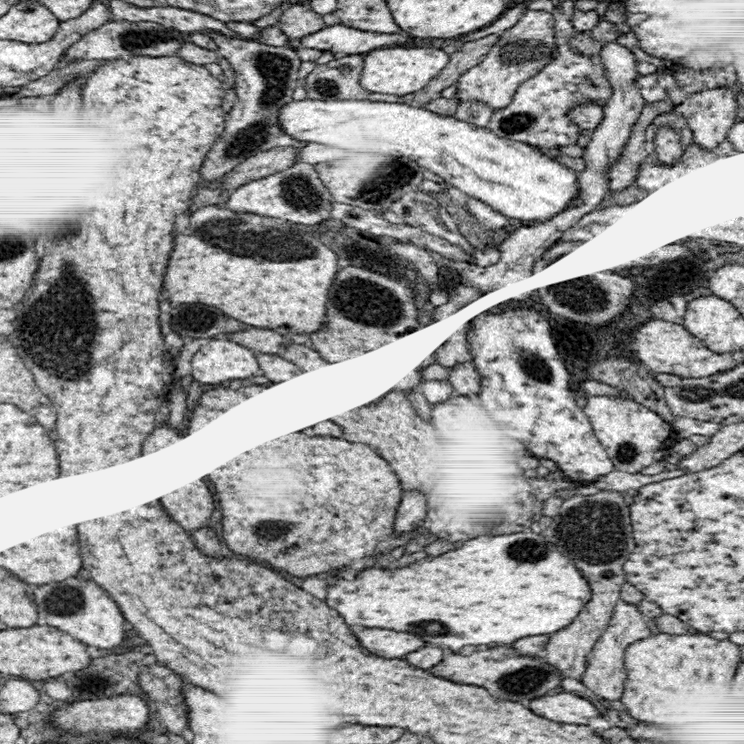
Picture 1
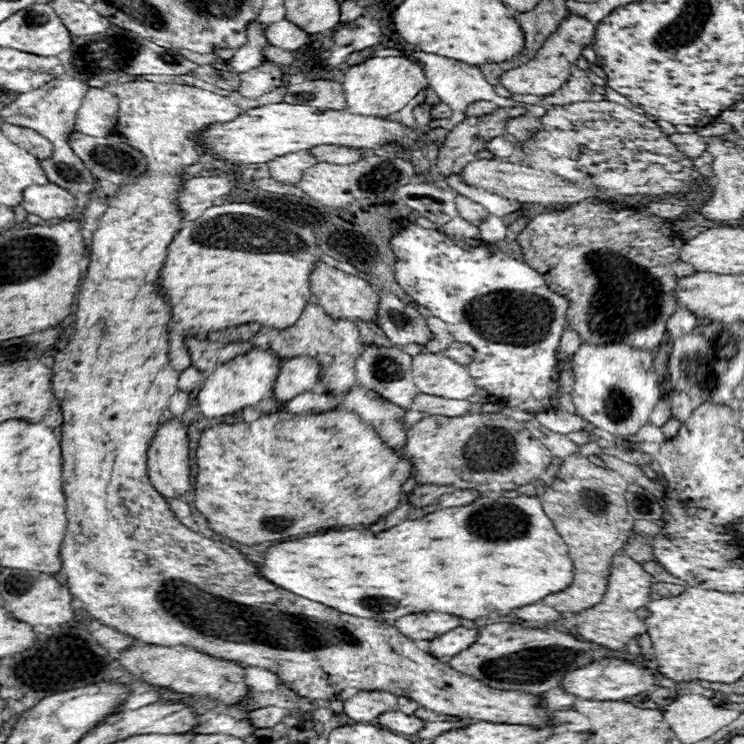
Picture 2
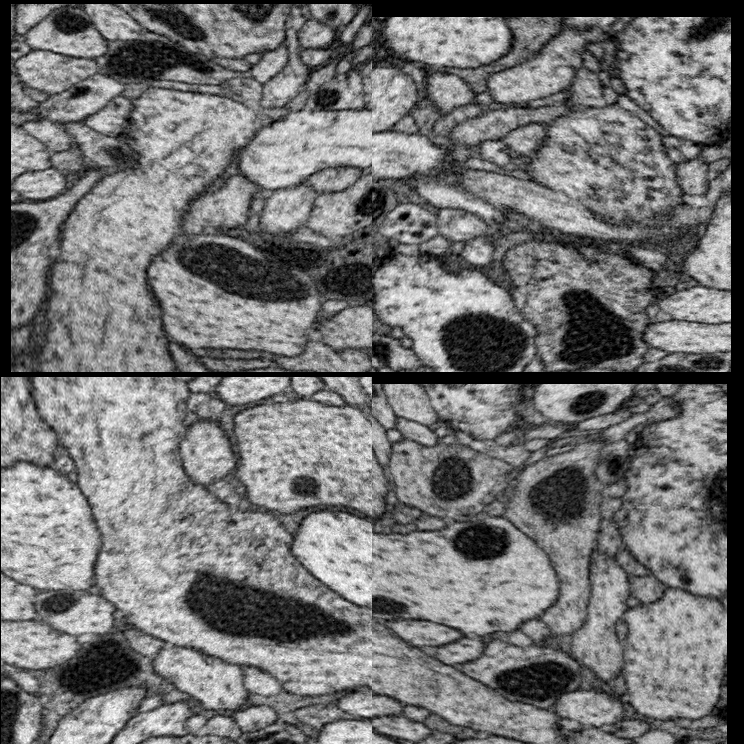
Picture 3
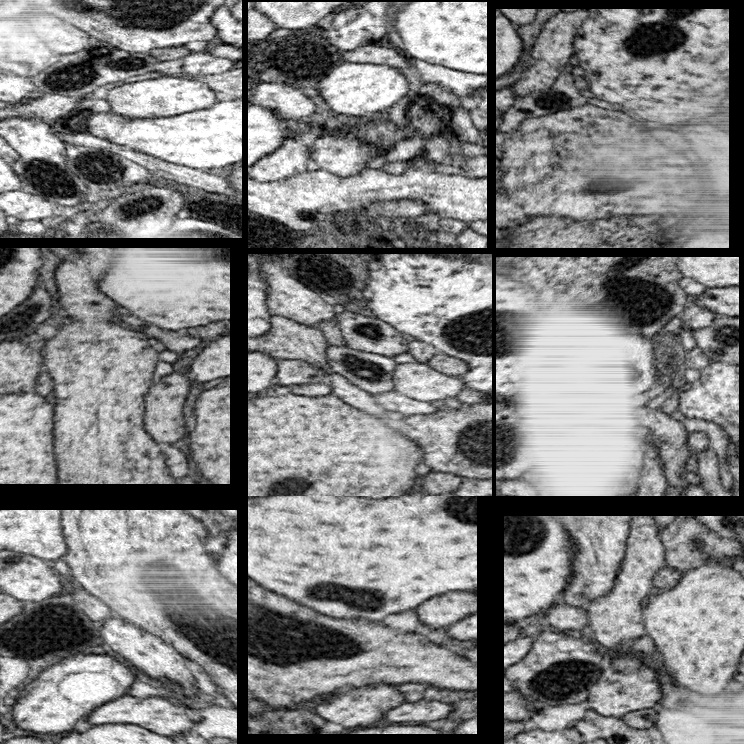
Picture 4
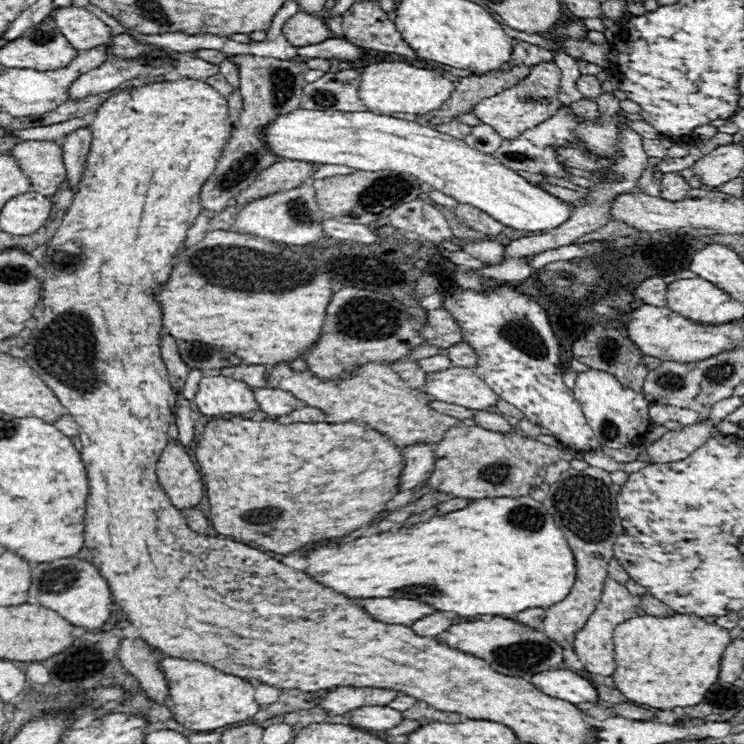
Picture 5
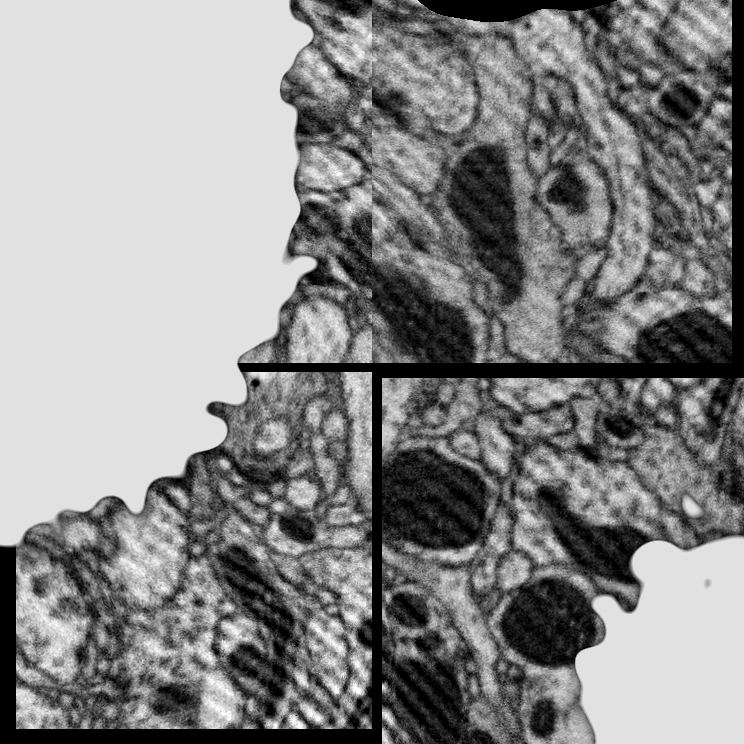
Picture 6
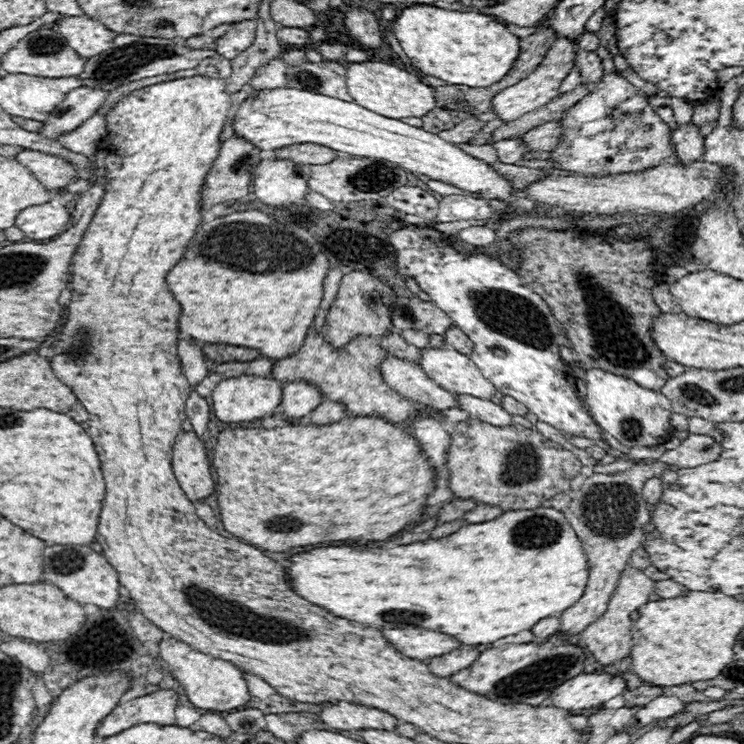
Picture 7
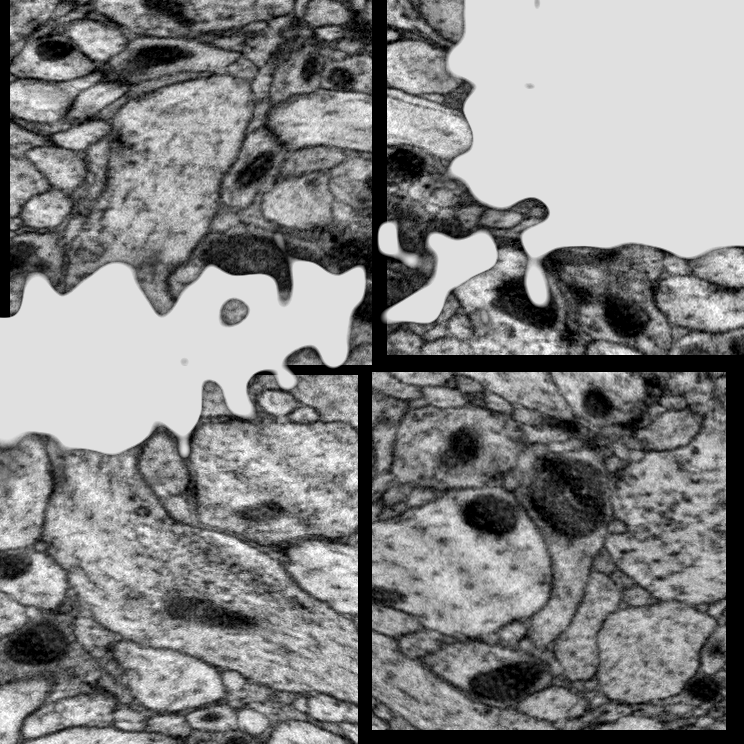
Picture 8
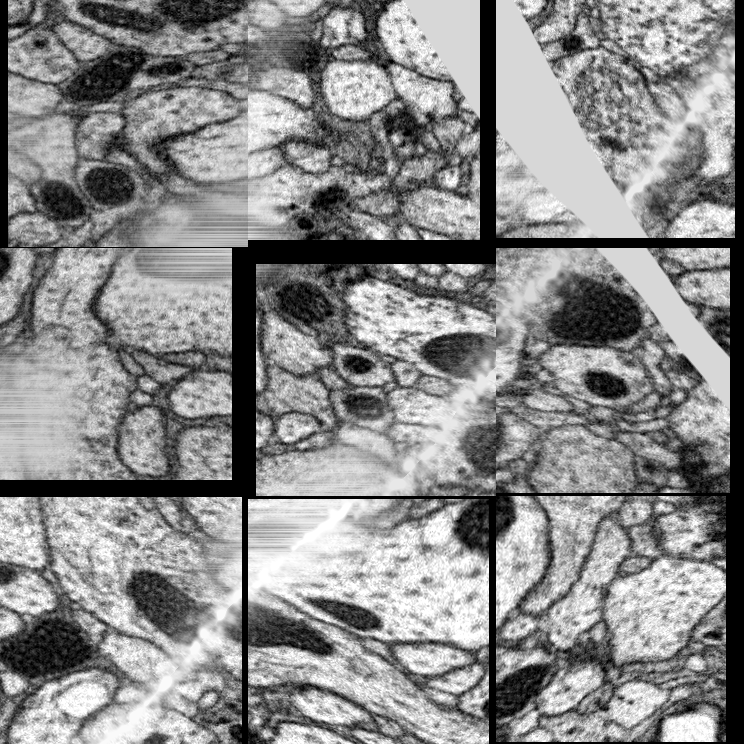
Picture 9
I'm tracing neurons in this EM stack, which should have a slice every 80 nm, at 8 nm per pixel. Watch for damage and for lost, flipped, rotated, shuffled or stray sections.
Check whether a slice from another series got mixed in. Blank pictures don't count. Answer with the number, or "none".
6

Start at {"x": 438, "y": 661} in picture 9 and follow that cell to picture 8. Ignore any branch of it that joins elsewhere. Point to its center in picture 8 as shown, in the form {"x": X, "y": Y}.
{"x": 389, "y": 622}

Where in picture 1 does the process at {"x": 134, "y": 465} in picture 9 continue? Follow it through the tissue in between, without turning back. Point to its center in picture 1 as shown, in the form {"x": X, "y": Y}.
{"x": 184, "y": 495}

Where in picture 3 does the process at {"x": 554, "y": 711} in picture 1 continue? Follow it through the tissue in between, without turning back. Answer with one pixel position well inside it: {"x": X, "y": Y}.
{"x": 590, "y": 707}

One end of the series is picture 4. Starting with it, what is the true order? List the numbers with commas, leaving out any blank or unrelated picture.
4, 9, 2, 3, 7, 8, 5, 1

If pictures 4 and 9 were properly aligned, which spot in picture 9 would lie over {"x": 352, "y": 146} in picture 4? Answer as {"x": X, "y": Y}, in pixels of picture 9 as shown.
{"x": 332, "y": 142}

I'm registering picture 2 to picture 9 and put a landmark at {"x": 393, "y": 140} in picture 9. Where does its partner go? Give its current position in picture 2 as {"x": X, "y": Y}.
{"x": 428, "y": 117}

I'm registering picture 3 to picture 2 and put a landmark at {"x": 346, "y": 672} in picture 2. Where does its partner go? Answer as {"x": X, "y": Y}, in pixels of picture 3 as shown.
{"x": 349, "y": 665}

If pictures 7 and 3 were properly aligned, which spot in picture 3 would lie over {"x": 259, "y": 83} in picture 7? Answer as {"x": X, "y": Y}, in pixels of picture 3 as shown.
{"x": 285, "y": 113}

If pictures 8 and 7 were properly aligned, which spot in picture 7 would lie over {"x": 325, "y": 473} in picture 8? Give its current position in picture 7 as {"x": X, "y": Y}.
{"x": 349, "y": 484}

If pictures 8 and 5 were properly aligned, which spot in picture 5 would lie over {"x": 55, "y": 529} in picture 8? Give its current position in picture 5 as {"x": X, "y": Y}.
{"x": 98, "y": 537}

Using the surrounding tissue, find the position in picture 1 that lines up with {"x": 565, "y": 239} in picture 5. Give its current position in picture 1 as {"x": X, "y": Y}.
{"x": 567, "y": 220}

